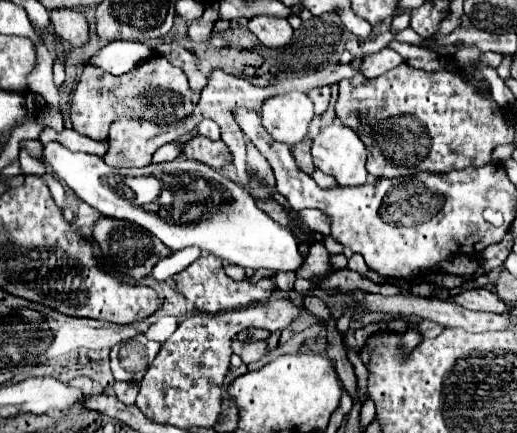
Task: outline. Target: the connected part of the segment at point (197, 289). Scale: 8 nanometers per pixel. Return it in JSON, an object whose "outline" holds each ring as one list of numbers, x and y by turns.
{"outline":[[201,256,201,258,195,260,191,266,187,266,183,272,179,272,179,274,173,276,175,288,177,288,187,300,191,300,197,310,209,312,209,314,217,314,217,312,223,312,223,310,243,308,243,306,249,306,249,304,266,301,272,291,277,288,277,285,275,284,274,286,272,280,271,282,271,285,269,285,269,279,261,279,257,284,249,284,247,280,243,280,243,282,233,282,233,280,225,274,225,270,223,270,223,266,221,266,221,260,215,258,215,256]]}

